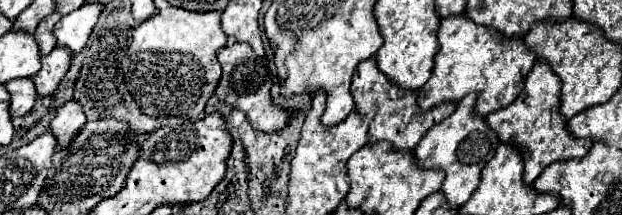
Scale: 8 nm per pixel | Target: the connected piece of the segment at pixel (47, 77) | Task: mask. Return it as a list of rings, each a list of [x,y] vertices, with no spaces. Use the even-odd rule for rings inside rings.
[[[57,46],[53,48],[51,54],[47,54],[45,58],[41,58],[41,70],[37,76],[33,76],[35,88],[39,96],[47,96],[53,94],[61,82],[61,78],[65,76],[65,72],[71,66],[71,50]]]

